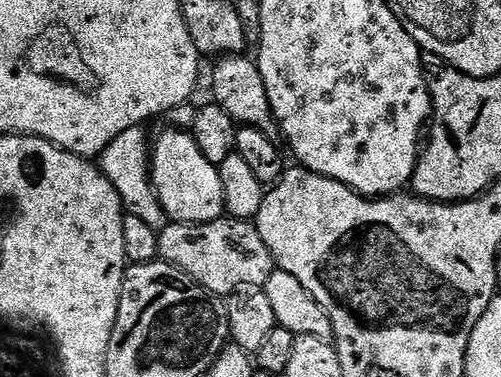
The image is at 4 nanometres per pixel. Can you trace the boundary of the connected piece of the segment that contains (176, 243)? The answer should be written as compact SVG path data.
M221 218L209 224L169 222L164 229L159 231L159 234L159 259L165 264L173 264L178 270L194 278L194 282L198 282L214 296L227 298L246 284L259 288L268 281L272 272L277 271L276 260L270 254L270 250L266 250L266 242L262 242L262 234L258 234L255 223L247 220Z

